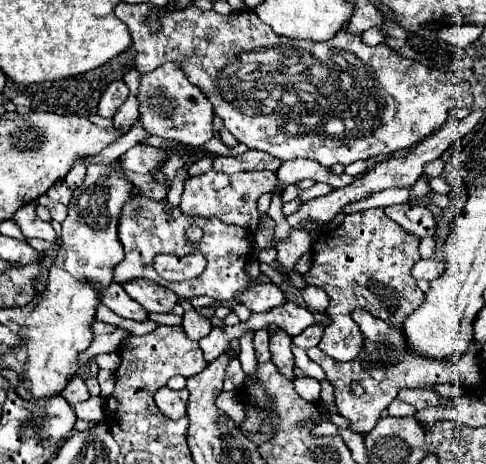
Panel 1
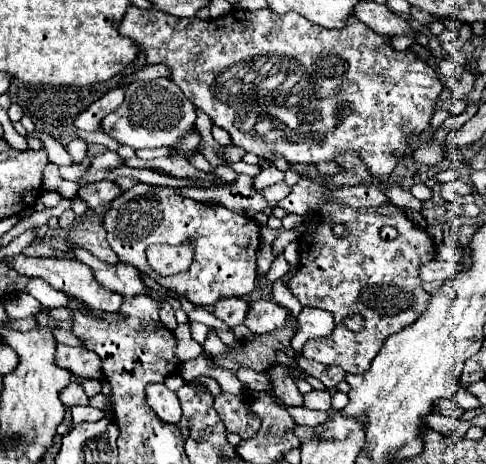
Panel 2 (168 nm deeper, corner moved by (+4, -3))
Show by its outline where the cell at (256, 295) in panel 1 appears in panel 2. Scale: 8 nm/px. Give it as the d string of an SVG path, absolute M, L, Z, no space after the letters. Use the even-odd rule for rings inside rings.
M225 298L215 304L215 316L225 320L231 328L237 324L243 324L249 314L251 302L245 298Z

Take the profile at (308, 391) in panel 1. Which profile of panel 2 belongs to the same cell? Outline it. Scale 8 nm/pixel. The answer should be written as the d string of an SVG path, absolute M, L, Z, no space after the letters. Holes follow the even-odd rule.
M311 390L303 398L305 398L305 406L311 410L329 410L331 408L331 394L327 390Z

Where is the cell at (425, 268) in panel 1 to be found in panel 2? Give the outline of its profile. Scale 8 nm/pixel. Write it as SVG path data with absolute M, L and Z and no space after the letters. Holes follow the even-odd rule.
M431 260L427 264L423 264L419 268L419 278L425 280L425 282L443 282L447 280L449 276L453 276L461 266L457 262L437 262L437 260Z

